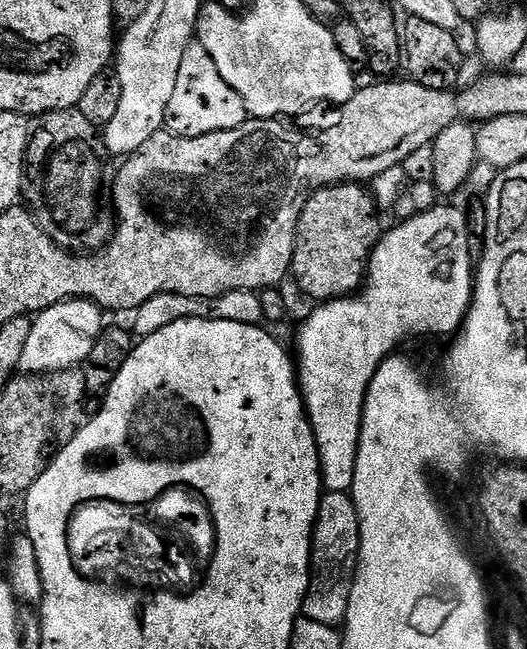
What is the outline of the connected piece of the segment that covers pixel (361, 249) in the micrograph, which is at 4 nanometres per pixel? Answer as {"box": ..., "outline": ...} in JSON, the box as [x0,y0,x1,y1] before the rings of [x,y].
{"box":[290,182,382,302],"outline":[[[360,182],[332,184],[309,196],[298,218],[290,276],[310,299],[316,300],[312,302],[338,300],[353,295],[363,285],[368,260],[382,235],[376,215],[376,201]]]}

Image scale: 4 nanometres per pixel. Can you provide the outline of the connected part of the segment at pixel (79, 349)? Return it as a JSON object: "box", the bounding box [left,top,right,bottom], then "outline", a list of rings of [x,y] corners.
{"box":[19,298,106,374],"outline":[[[75,298],[62,300],[45,308],[33,319],[26,350],[22,350],[19,371],[24,374],[62,372],[83,365],[106,327],[103,315],[105,316],[105,313],[99,304]]]}

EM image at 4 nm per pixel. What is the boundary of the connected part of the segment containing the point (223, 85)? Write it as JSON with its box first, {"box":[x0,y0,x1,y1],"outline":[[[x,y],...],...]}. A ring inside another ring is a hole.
{"box":[164,42,249,136],"outline":[[[199,42],[186,46],[186,54],[182,54],[182,66],[178,69],[178,82],[174,85],[174,95],[170,97],[170,106],[166,110],[164,123],[167,131],[174,136],[201,136],[222,130],[234,130],[249,119],[242,98],[218,74],[218,66],[214,66],[214,58],[206,54]]]}

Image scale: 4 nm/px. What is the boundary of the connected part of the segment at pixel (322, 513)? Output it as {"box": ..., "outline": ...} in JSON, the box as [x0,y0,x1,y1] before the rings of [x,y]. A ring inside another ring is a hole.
{"box":[302,491,360,628],"outline":[[[325,491],[320,498],[316,525],[312,527],[311,571],[302,609],[303,619],[336,628],[343,625],[352,593],[352,578],[360,550],[360,523],[351,495]]]}

